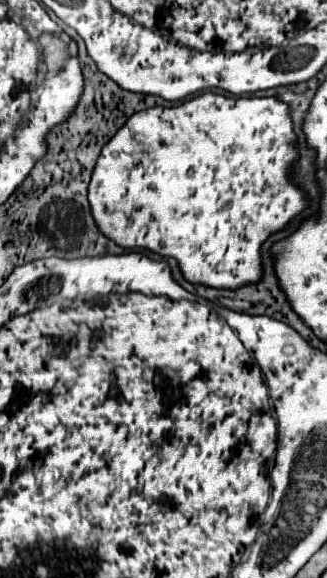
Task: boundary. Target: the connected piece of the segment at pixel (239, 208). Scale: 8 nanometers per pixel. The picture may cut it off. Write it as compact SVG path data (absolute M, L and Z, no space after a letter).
M202 93L194 99L188 99L174 107L152 107L146 111L138 111L128 119L128 125L124 125L102 149L102 155L98 157L90 187L88 187L88 201L92 207L92 215L100 231L110 237L116 245L122 245L124 249L134 247L146 247L162 257L174 257L180 263L180 269L184 277L190 283L202 283L216 289L238 289L246 283L256 283L262 277L260 269L260 245L262 241L282 229L288 219L294 215L300 215L308 203L304 201L302 193L290 183L288 171L292 161L298 157L298 149L294 147L294 133L292 133L292 121L288 115L288 105L276 101L274 97L224 97L214 93Z

